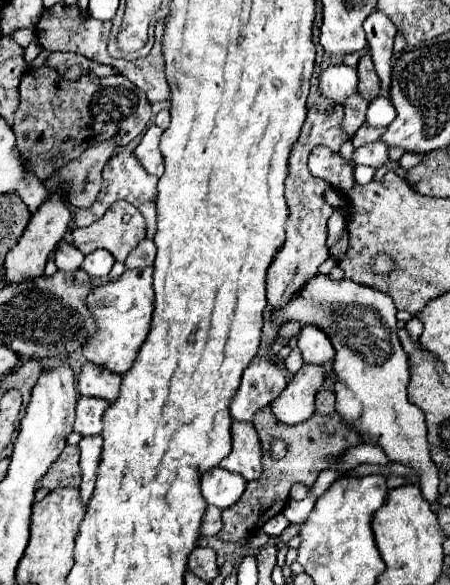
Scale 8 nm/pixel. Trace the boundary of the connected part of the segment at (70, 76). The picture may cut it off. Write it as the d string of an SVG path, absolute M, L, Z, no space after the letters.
M49 53L45 65L59 71L59 75L63 75L67 81L75 81L79 79L79 75L113 75L111 67L93 63L91 59L85 59L79 53Z

